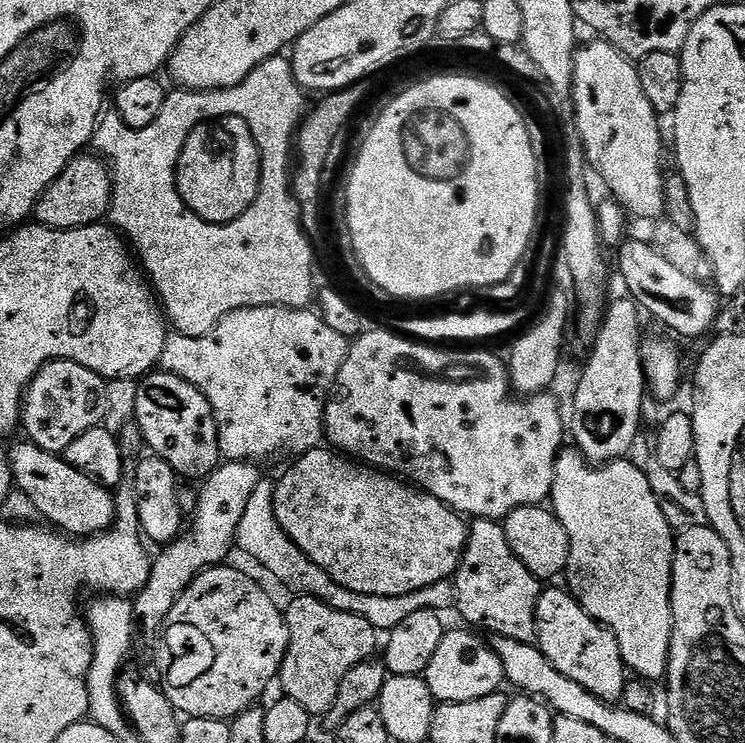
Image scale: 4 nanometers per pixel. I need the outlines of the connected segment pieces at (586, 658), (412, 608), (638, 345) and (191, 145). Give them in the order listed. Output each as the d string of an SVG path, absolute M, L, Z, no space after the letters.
M556 586L545 587L538 598L535 643L542 654L546 654L554 670L566 674L566 678L574 678L578 686L586 686L586 690L600 700L619 701L624 694L626 665L618 650L616 635L586 614L571 592L563 587L552 587Z
M268 478L261 479L260 485L254 490L254 494L250 494L250 503L246 506L246 514L242 514L242 522L238 522L238 530L236 531L235 547L240 548L253 560L256 564L261 564L274 579L280 584L285 584L296 596L313 596L318 598L326 606L330 606L334 610L342 610L346 614L354 614L358 618L366 618L366 622L370 622L370 626L376 629L377 633L387 634L391 632L394 626L398 626L398 622L402 622L405 618L410 618L410 614L418 614L418 610L434 610L441 614L447 613L447 608L451 609L456 602L456 594L454 584L451 579L438 582L434 586L426 586L422 590L414 590L410 594L402 594L401 596L367 596L366 594L358 594L351 592L336 584L334 578L330 578L330 574L326 574L326 570L322 570L311 558L303 552L297 544L289 538L280 529L278 518L274 514L274 494L276 489L273 481Z
M623 299L607 305L604 322L594 337L592 353L584 364L584 373L572 396L570 436L576 439L575 447L580 455L593 466L625 459L635 449L641 435L640 415L644 412L646 397L644 350L640 336L642 309L635 300Z
M237 116L221 117L218 123L200 125L187 136L176 167L176 185L184 205L211 224L237 220L253 205L261 184L261 154L250 126Z

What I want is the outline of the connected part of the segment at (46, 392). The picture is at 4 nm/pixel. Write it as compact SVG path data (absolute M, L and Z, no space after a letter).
M49 360L48 365L32 379L22 401L22 428L28 431L27 439L37 444L42 450L62 454L78 434L86 430L101 427L106 406L106 381L94 370L78 366L78 362L69 360Z

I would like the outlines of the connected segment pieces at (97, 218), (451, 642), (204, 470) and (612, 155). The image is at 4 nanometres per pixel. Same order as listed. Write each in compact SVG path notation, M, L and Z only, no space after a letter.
M81 154L74 157L66 166L66 170L62 170L62 174L58 174L55 182L40 195L40 200L34 209L35 223L64 232L67 228L85 228L91 224L99 224L107 217L108 208L112 205L112 173L99 155L88 155Z
M445 631L438 651L434 658L430 658L430 666L424 671L423 677L428 681L432 699L440 704L474 702L474 698L486 698L486 694L501 691L505 683L504 667L491 643L475 631L464 631L468 632Z
M156 370L137 383L134 424L140 427L148 443L147 451L168 463L177 477L189 476L195 482L200 482L221 463L212 408L194 385L174 374Z
M593 39L593 44L588 44L579 49L576 53L576 61L574 62L574 82L572 83L572 112L576 116L576 128L582 143L584 143L584 155L587 163L604 179L604 184L609 188L611 199L615 200L629 217L637 216L640 220L652 220L656 222L665 215L664 212L664 164L660 159L664 156L664 140L660 137L660 120L661 117L654 110L654 106L650 106L646 94L642 91L642 82L640 81L640 73L637 65L633 63L629 57L622 55L614 45L608 44L605 40Z

